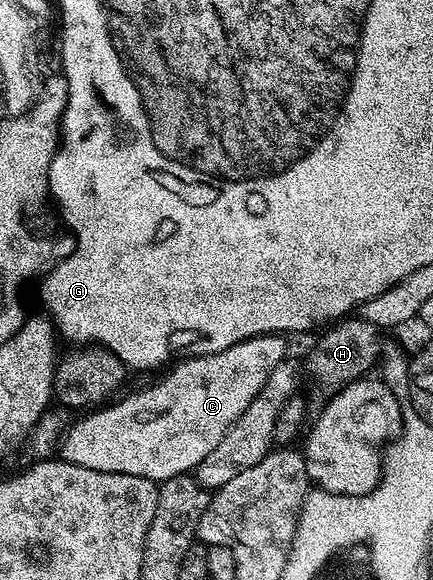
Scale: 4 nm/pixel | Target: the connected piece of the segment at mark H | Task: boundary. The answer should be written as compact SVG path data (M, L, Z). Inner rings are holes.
M345 317L333 322L323 332L324 336L308 351L308 371L316 382L316 391L323 397L331 397L348 383L367 376L372 366L382 359L380 347L381 328L359 317ZM353 318L353 319L352 319ZM329 330L329 331L328 331ZM328 331L328 332L327 332Z

